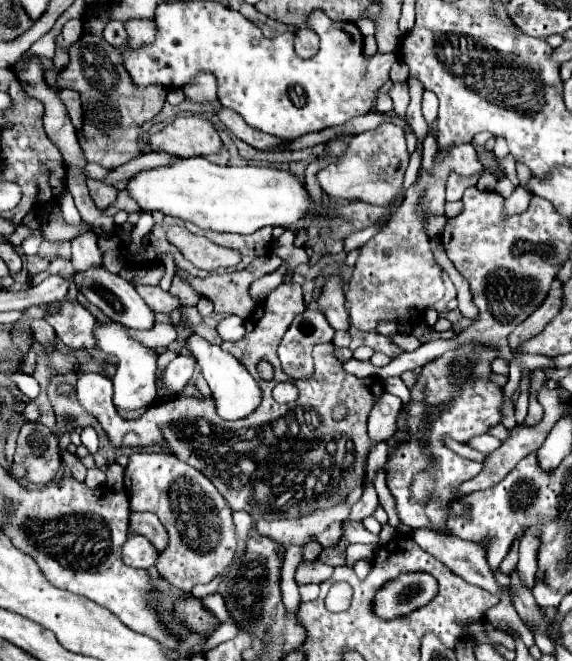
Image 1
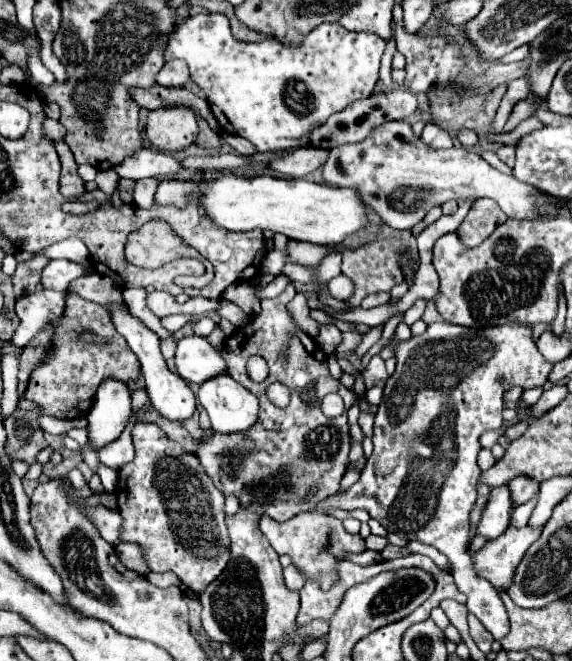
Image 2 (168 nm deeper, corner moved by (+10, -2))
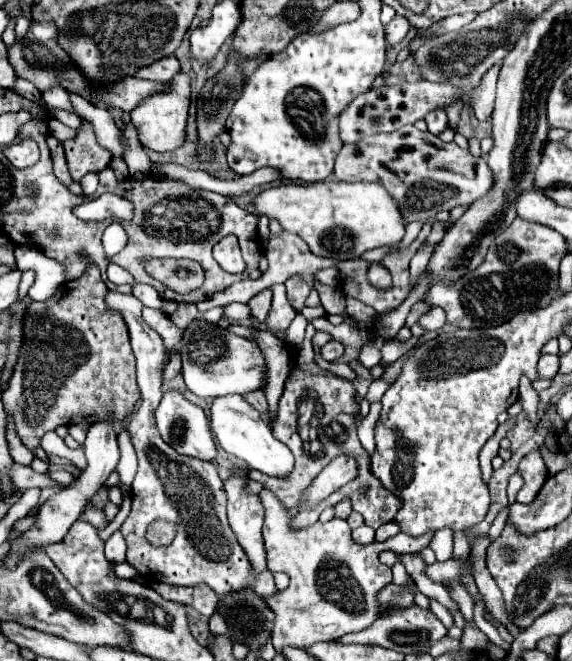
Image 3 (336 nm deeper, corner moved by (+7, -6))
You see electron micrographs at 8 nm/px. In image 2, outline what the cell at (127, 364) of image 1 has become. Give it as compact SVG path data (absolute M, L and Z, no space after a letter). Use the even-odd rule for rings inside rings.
M106 379L100 385L86 427L88 445L94 451L100 451L120 437L130 419L130 397L130 389L116 379Z

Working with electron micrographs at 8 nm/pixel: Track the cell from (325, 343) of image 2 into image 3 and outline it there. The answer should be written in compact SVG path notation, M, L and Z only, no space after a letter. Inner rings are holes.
M331 339L329 343L325 343L321 347L321 357L325 361L337 361L339 357L343 357L343 353L345 353L345 347L339 341L335 341L335 339Z

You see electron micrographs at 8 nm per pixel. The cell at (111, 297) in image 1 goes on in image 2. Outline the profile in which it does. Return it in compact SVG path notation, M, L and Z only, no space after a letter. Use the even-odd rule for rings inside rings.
M116 307L116 309L110 311L110 315L112 315L116 331L126 339L126 343L130 345L130 349L136 353L136 357L142 363L142 373L144 373L144 379L146 379L146 393L148 393L152 409L158 415L162 415L164 419L168 419L168 421L190 419L194 415L194 411L196 411L194 393L190 391L190 387L186 385L184 379L180 379L178 375L174 375L166 367L166 361L164 361L164 357L160 353L160 339L158 339L158 335L148 331L148 327L144 327L144 323L140 323L136 317L132 317L128 309Z

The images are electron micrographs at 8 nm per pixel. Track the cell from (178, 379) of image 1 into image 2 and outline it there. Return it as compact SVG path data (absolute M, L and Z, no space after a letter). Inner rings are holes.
M190 335L178 341L176 371L188 383L204 383L216 375L226 375L228 367L216 347L210 345L208 337Z

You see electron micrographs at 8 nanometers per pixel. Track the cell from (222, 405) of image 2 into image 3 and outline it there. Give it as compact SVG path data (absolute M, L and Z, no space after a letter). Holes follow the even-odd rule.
M225 395L225 397L213 399L209 423L219 445L227 453L243 459L251 469L257 469L271 477L287 477L291 473L291 467L293 467L291 451L287 449L287 445L283 445L271 435L269 423L241 395Z

